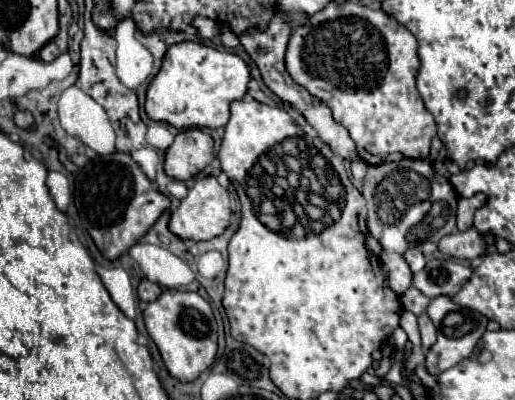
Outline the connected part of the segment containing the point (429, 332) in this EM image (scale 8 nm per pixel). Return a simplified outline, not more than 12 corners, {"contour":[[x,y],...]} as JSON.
{"contour":[[428,314],[418,316],[422,348],[436,342],[436,328]]}

